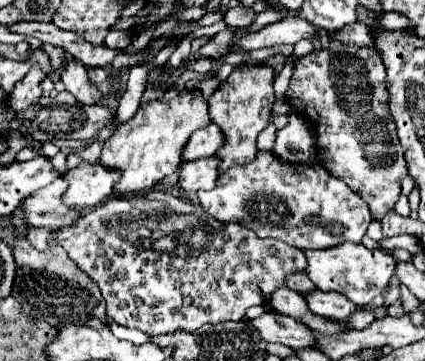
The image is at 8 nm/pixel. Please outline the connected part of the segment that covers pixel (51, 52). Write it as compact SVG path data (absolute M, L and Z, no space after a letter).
M43 43L41 47L43 47L43 49L45 49L45 53L49 55L49 59L51 59L51 63L53 63L53 71L59 71L59 69L63 67L61 59L63 59L63 53L65 53L65 51L61 51L59 47L49 45L49 43Z

